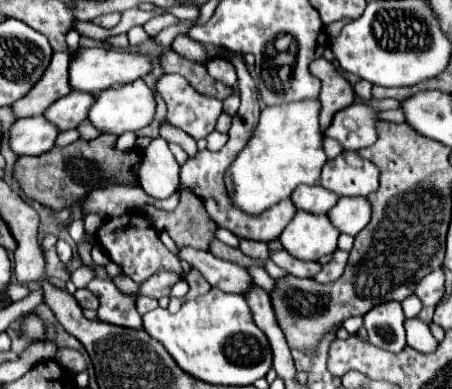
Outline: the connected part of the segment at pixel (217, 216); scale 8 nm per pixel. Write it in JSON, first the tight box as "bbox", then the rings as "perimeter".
{"bbox":[181,53,295,241],"perimeter":[[[233,53],[233,59],[231,63],[235,65],[237,69],[237,75],[239,75],[239,95],[241,95],[241,107],[239,107],[239,113],[233,117],[233,125],[229,129],[229,141],[227,145],[217,151],[217,153],[211,153],[211,151],[199,151],[197,157],[189,159],[183,167],[181,167],[181,183],[185,187],[189,187],[197,197],[203,199],[205,203],[205,209],[207,213],[213,217],[213,221],[219,225],[219,227],[225,227],[229,229],[231,233],[235,233],[237,237],[241,239],[253,239],[253,241],[271,241],[271,239],[277,239],[281,235],[281,231],[285,229],[285,225],[293,219],[295,215],[295,205],[291,205],[291,199],[287,201],[281,201],[279,205],[273,205],[271,209],[267,209],[267,213],[261,213],[259,217],[247,217],[247,213],[239,213],[239,209],[235,209],[235,205],[231,205],[231,197],[227,195],[227,189],[225,189],[225,171],[229,169],[231,161],[235,161],[235,157],[239,155],[239,151],[247,145],[247,141],[251,139],[251,133],[259,121],[259,101],[257,101],[257,87],[243,63],[243,57],[239,53]]]}

